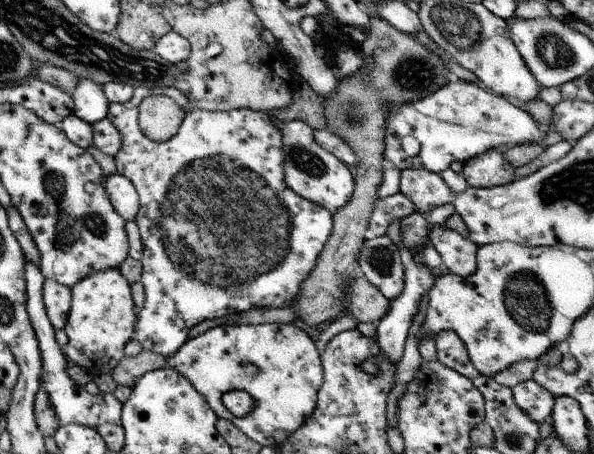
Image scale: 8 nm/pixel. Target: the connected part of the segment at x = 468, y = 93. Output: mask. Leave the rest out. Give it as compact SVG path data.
M449 81L443 88L437 89L433 94L423 95L418 101L391 108L385 138L385 157L392 161L400 171L428 170L438 174L450 167L452 162L465 162L489 149L508 148L523 143L544 145L536 121L529 113L502 97L496 97L483 85Z

